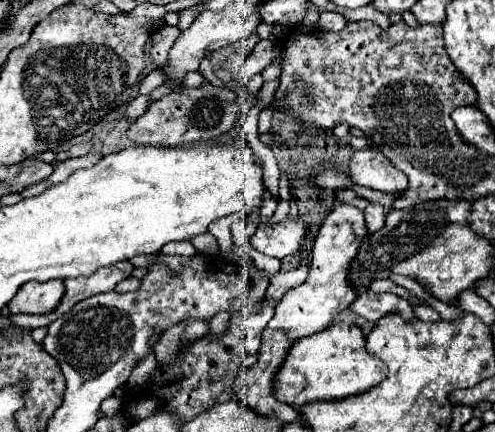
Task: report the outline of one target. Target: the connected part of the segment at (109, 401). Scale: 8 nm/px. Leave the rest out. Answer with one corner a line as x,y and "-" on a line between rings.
111,396
102,402
100,412
102,411
105,416
113,416
120,410
120,408
121,404
119,400
115,396

